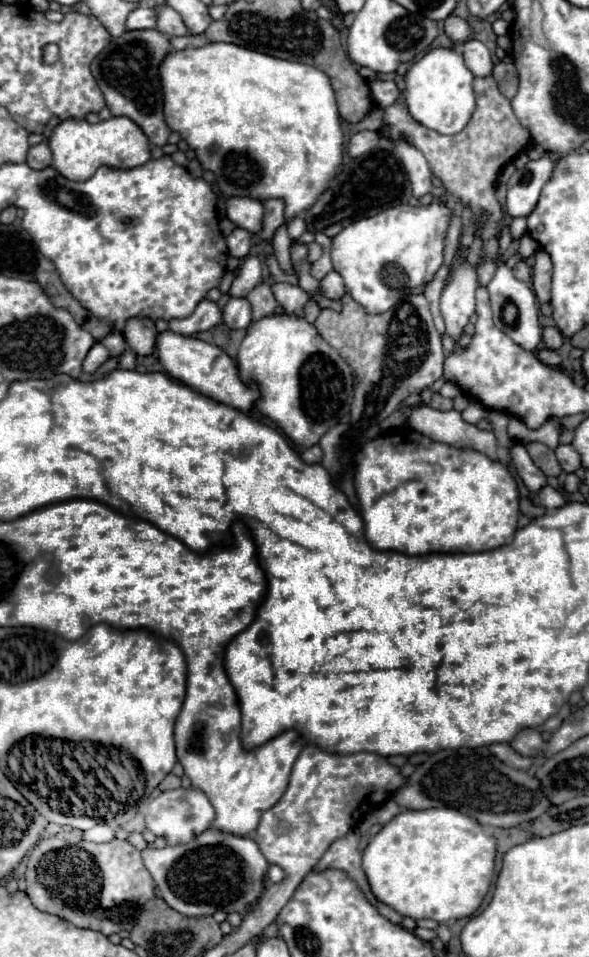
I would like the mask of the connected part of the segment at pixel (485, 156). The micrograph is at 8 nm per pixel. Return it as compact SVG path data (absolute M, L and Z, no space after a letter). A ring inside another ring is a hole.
M491 76L475 78L473 88L475 88L475 98L477 98L477 110L471 122L467 124L467 128L463 128L463 132L453 134L453 136L443 136L435 130L429 130L421 126L419 122L415 122L409 116L409 112L399 102L395 102L393 106L383 110L385 128L381 130L381 134L389 136L391 140L397 140L397 138L411 140L411 144L417 146L425 154L431 172L443 180L443 186L451 194L459 196L461 202L471 204L475 216L479 216L481 212L489 214L489 222L485 224L481 234L483 234L485 260L491 260L499 248L499 240L495 238L495 234L497 234L497 222L501 218L501 206L495 198L495 180L505 164L509 164L517 154L529 148L531 136L517 122L509 100L499 92Z

